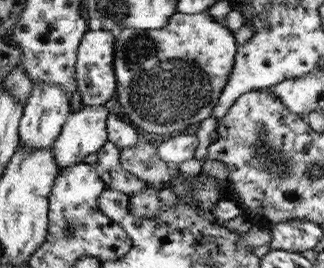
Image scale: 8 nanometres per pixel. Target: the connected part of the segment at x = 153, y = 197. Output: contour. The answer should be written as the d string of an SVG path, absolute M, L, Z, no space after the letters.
M149 182L136 195L128 198L132 215L154 218L163 210L163 207L177 203L177 199L179 197L170 187L166 188L166 185L161 188L154 187Z

